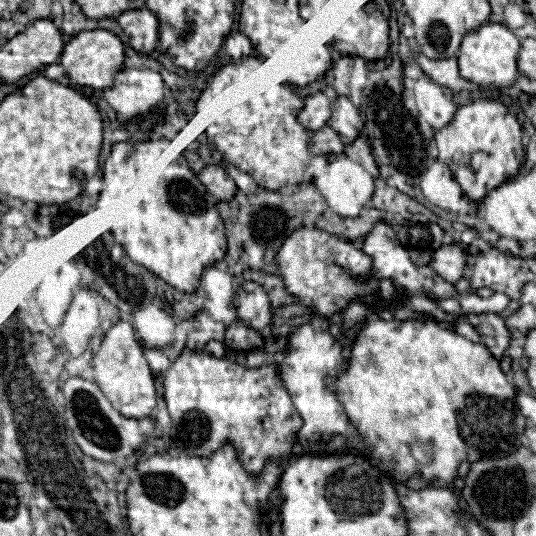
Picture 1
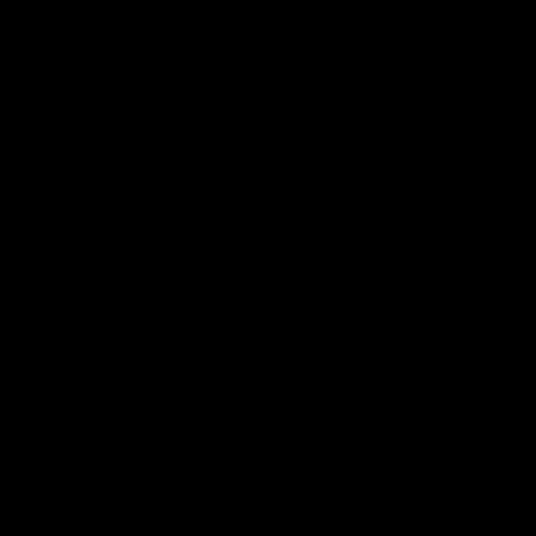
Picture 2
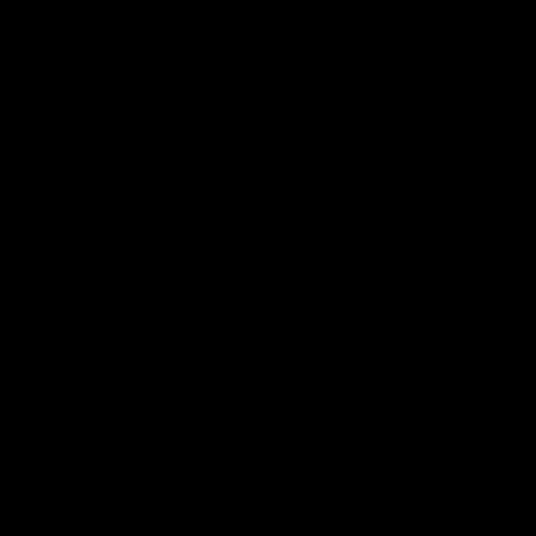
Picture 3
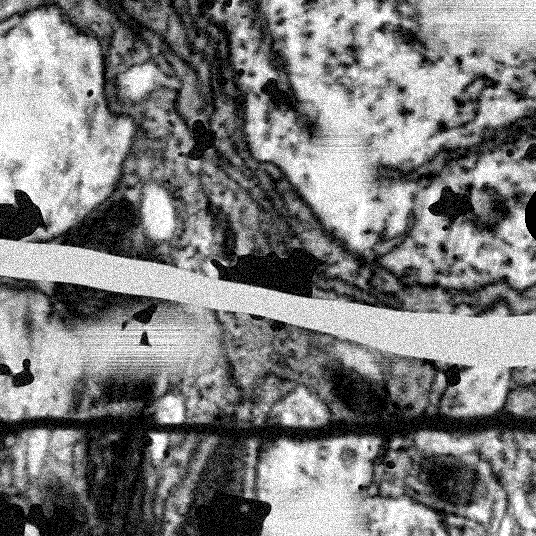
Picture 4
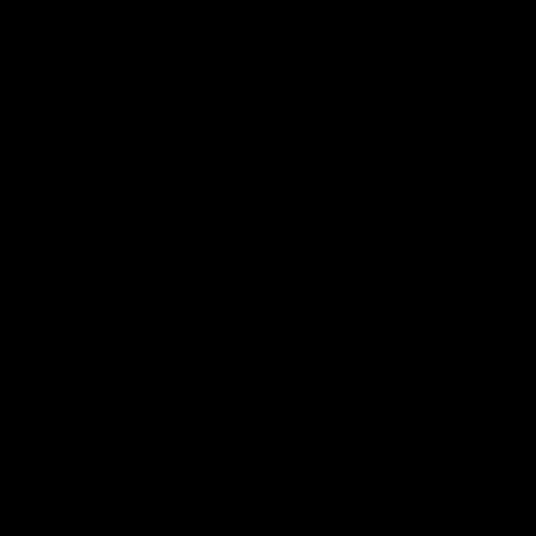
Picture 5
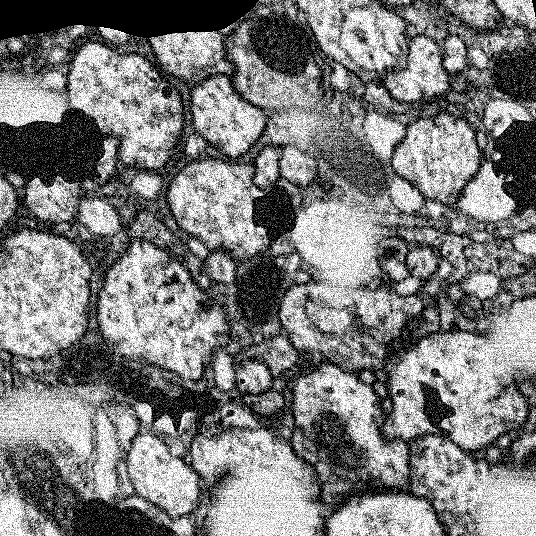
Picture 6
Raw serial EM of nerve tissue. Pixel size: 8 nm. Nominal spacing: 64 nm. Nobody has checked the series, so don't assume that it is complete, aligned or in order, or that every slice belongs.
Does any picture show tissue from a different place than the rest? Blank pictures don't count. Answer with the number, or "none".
4

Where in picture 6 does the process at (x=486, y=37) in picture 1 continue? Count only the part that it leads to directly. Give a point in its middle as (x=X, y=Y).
(x=424, y=79)

